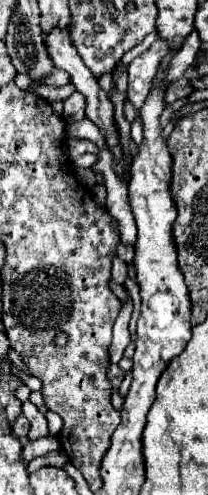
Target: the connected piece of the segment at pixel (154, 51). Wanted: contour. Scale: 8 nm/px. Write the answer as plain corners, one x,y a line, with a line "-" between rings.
155,41
145,53
141,53
129,63
127,97
137,111
141,109
145,97
149,95
153,77
157,73
157,65
161,63
161,57
165,57
165,53
169,53
165,49
165,41

